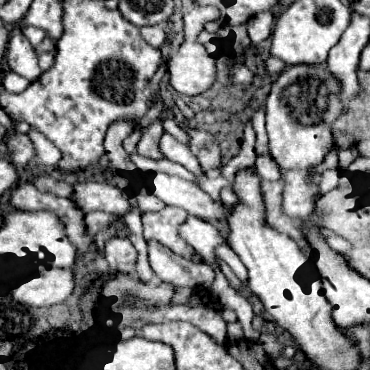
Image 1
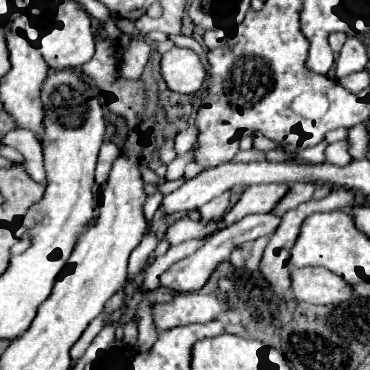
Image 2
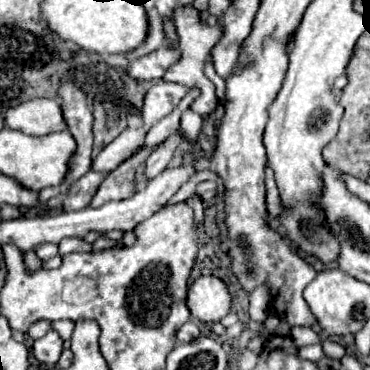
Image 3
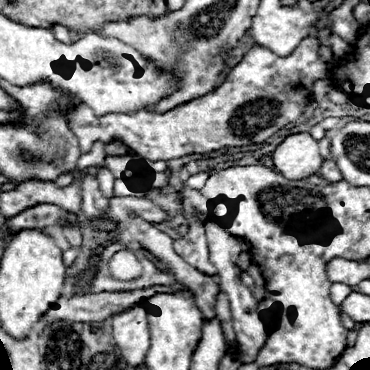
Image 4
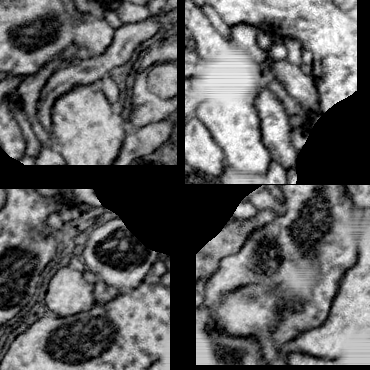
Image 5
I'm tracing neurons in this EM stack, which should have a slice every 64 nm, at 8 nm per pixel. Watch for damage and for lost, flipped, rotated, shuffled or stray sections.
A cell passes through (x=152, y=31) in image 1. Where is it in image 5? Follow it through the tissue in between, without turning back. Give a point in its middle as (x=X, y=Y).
(x=103, y=293)

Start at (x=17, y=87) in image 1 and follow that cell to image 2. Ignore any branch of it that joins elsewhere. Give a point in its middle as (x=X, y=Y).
(x=356, y=82)

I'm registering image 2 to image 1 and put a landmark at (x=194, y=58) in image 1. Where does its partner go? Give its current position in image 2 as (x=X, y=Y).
(x=175, y=58)

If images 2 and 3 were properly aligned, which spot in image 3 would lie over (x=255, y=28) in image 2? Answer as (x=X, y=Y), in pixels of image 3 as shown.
(x=152, y=354)

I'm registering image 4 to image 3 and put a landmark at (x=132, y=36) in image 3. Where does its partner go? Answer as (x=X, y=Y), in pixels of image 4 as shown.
(x=42, y=252)

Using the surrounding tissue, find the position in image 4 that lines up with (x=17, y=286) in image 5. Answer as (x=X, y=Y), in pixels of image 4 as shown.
(x=258, y=126)

